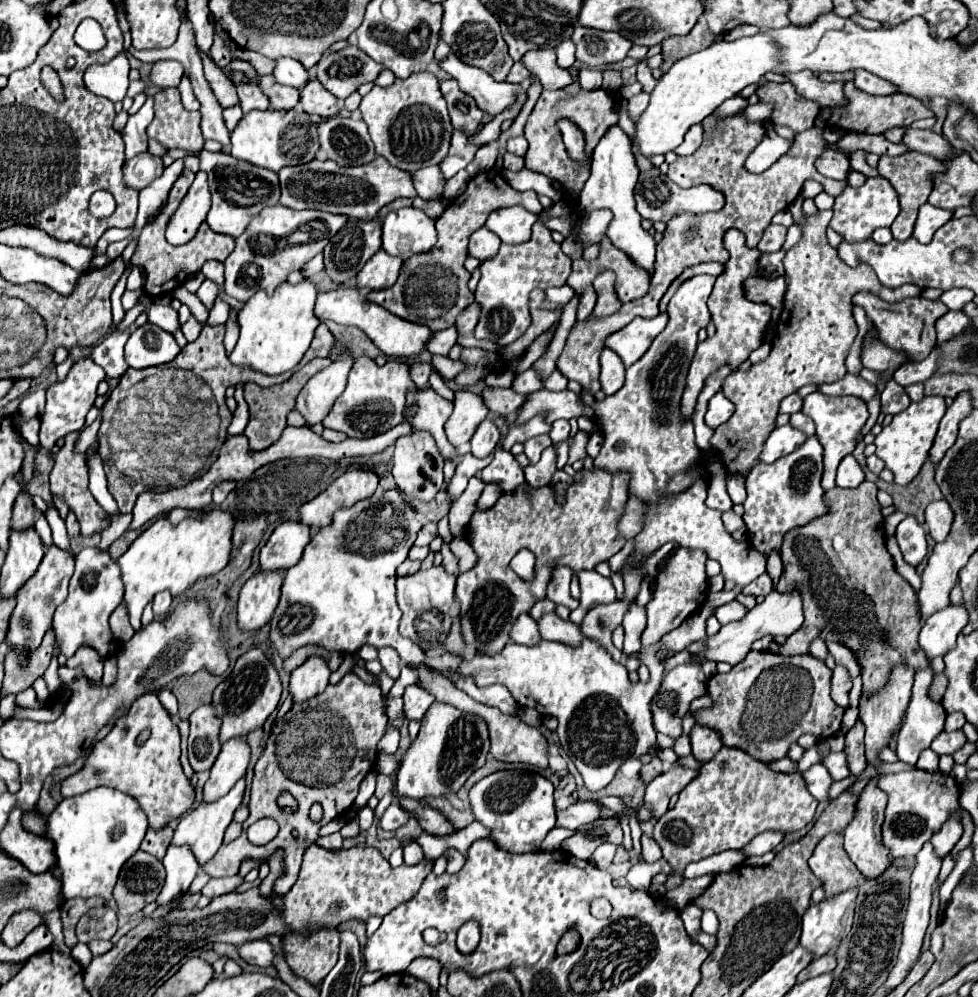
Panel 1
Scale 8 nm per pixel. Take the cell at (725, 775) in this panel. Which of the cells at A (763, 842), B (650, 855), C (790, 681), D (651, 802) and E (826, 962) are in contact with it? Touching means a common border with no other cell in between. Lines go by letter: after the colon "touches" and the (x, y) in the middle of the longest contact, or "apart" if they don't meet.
A: touches (763, 832)
B: touches (659, 845)
C: touches (746, 752)
D: touches (688, 783)
E: apart

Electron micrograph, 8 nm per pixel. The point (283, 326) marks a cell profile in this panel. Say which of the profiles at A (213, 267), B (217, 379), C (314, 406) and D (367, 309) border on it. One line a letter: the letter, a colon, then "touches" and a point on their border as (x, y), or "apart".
A: apart
B: touches (256, 369)
C: apart
D: touches (313, 309)

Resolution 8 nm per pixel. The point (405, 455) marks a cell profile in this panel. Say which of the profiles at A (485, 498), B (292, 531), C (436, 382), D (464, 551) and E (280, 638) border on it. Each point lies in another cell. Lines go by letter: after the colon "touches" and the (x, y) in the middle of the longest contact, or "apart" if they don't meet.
A: apart
B: apart
C: apart
D: apart
E: touches (403, 494)

